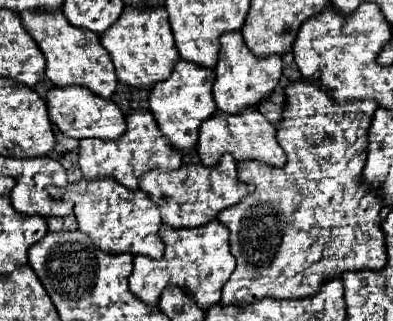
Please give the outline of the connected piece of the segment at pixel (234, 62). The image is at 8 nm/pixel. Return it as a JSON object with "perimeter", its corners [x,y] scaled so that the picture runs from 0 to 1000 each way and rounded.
{"perimeter":[[[578,103],[578,115],[567,115],[567,153],[557,165],[557,202],[547,209],[547,234],[552,240],[542,265],[542,302],[552,340],[583,358],[603,358],[618,340],[654,333],[674,302],[695,290],[715,240],[715,178],[700,171],[695,184],[654,184],[628,153],[613,103]]]}

